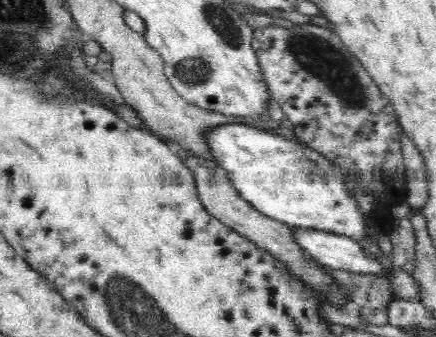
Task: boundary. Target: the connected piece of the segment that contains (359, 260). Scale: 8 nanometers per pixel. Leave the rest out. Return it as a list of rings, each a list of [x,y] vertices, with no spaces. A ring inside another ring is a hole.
[[[295,227],[293,232],[302,248],[307,253],[311,253],[311,257],[315,257],[317,261],[322,261],[328,268],[355,271],[360,274],[381,275],[383,273],[383,265],[369,259],[363,253],[361,243],[357,244],[350,237]]]

